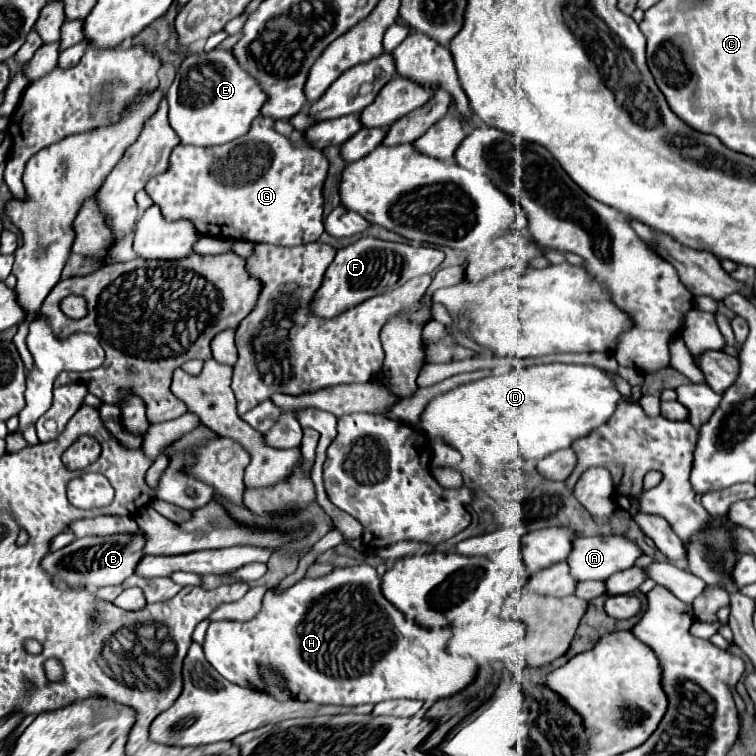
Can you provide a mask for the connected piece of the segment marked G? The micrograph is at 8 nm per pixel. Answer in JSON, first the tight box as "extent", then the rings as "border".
{"extent":[144,117,328,247],"border":[[[256,117],[250,131],[230,143],[218,147],[176,145],[170,153],[168,169],[152,177],[144,191],[160,207],[166,221],[188,219],[200,235],[222,237],[250,243],[270,243],[282,247],[296,247],[312,243],[324,233],[324,181],[328,175],[328,159],[322,149],[304,141],[304,133],[294,129],[288,121],[270,117]]]}

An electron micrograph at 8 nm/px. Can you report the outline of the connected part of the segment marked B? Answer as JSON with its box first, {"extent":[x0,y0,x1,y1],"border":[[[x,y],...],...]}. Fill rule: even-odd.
{"extent":[42,533,146,591],"border":[[[116,533],[116,535],[88,535],[82,539],[74,539],[68,547],[54,551],[44,557],[42,567],[56,579],[68,587],[86,587],[96,591],[104,585],[120,585],[124,579],[136,573],[136,561],[144,557],[146,535],[138,533]]]}

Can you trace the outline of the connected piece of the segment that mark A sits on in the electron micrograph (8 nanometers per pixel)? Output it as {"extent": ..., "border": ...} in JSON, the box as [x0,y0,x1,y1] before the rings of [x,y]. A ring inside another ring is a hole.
{"extent":[568,535,642,581],"border":[[[624,535],[578,537],[568,557],[570,573],[576,581],[608,579],[612,573],[630,569],[642,555],[638,543]]]}

